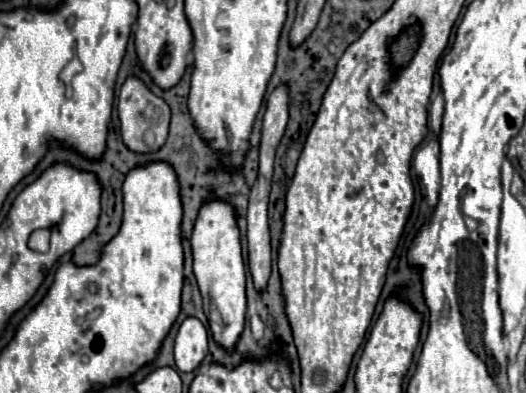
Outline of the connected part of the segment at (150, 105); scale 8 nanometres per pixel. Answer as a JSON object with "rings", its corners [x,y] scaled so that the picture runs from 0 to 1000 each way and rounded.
{"rings":[[[257,191],[241,196],[241,206],[230,221],[222,277],[226,277],[226,308],[230,308],[230,349],[249,384],[287,389],[287,384],[298,384],[314,364],[317,333],[321,333],[325,277],[264,196]]]}

